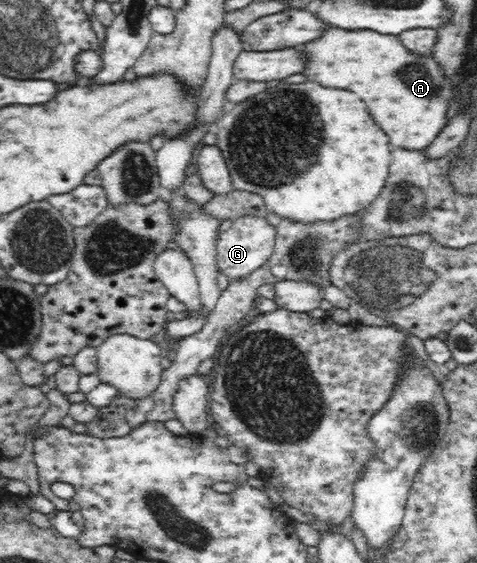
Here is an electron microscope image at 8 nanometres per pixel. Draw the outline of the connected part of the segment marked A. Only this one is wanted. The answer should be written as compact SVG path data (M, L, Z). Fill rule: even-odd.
M330 26L318 38L299 48L303 66L308 66L300 73L306 74L307 78L316 80L322 86L356 92L368 104L370 114L378 122L378 126L388 134L392 148L426 150L445 127L446 116L448 116L448 96L452 96L448 88L453 87L450 86L448 78L442 74L440 66L437 66L436 59L408 50L397 35L375 31L344 31Z

